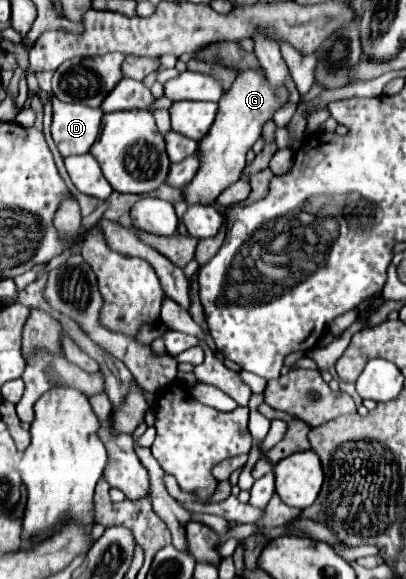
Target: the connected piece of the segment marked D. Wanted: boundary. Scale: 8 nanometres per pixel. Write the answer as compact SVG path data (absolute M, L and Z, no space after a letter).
M53 100L51 134L53 134L53 140L55 140L61 156L67 158L67 156L73 156L73 154L85 154L85 152L89 152L89 148L93 146L93 142L99 136L101 118L103 118L103 110L101 108L91 108L91 106L85 106L85 104L79 104L79 102L65 104L65 102Z

